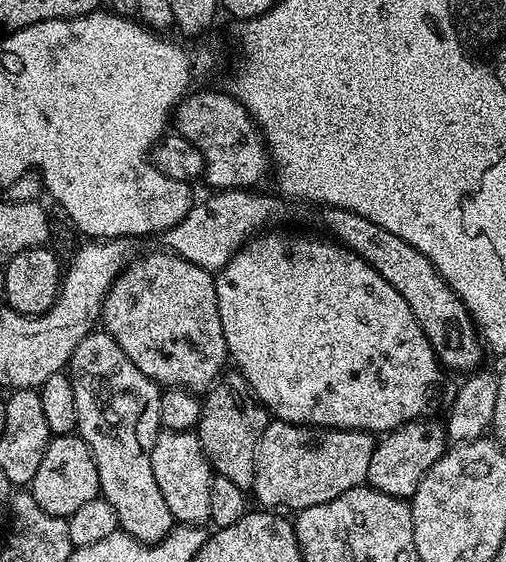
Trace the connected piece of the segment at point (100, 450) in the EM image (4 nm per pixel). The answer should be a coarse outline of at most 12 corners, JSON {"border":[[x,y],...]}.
{"border":[[104,330],[67,375],[118,529],[175,527],[151,474],[162,389]]}

